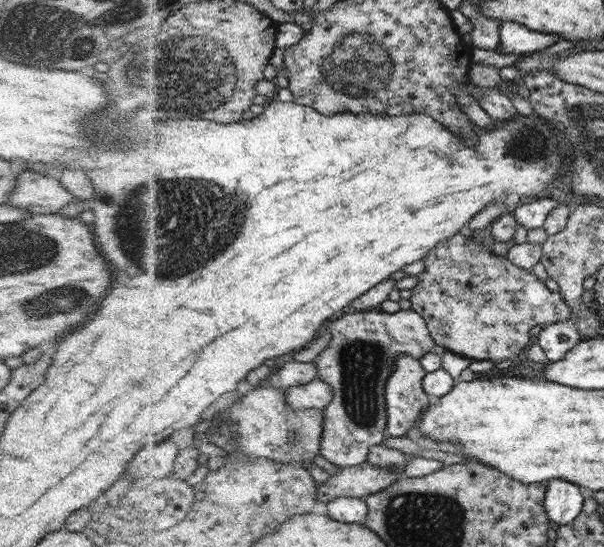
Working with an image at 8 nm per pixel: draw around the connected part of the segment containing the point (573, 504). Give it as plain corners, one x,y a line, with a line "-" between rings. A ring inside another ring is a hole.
561,478
547,481
546,506
556,524
570,524
581,512
586,498
584,488

